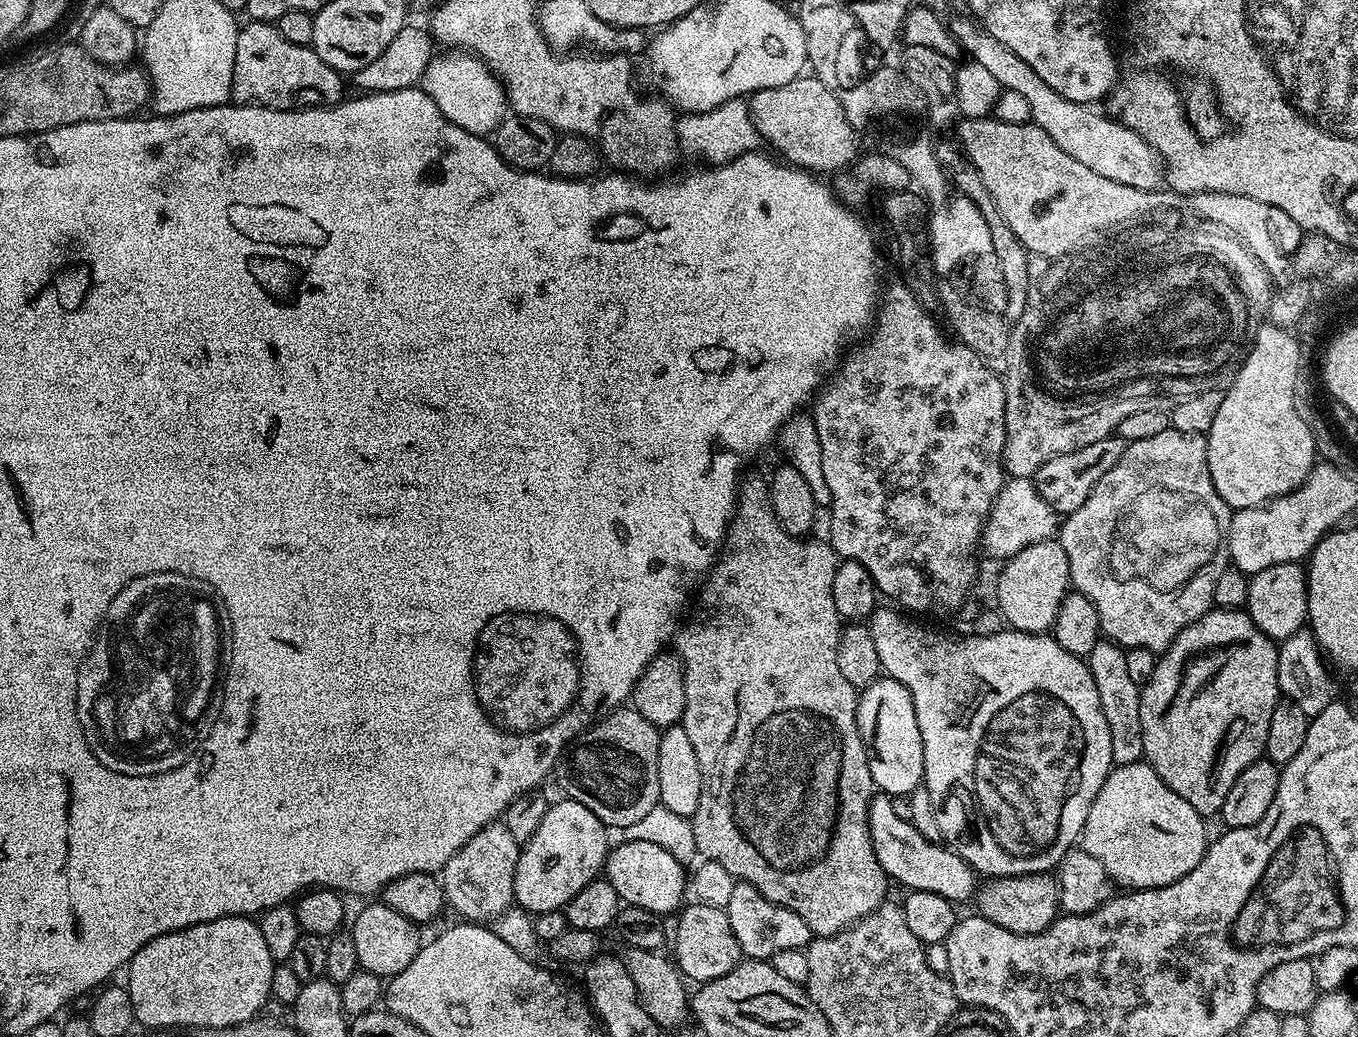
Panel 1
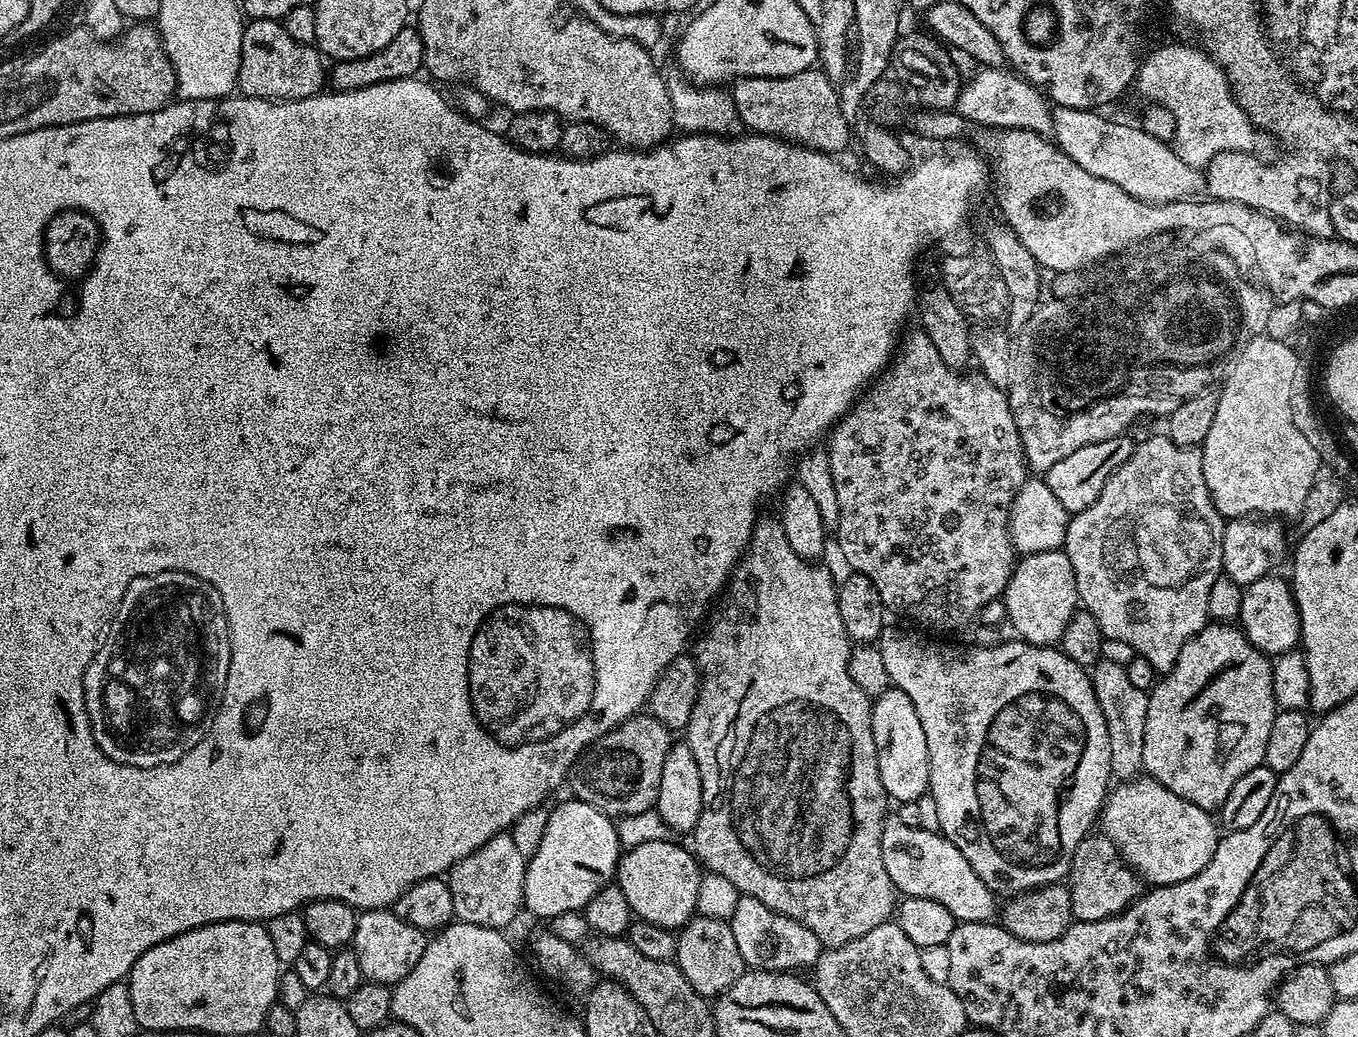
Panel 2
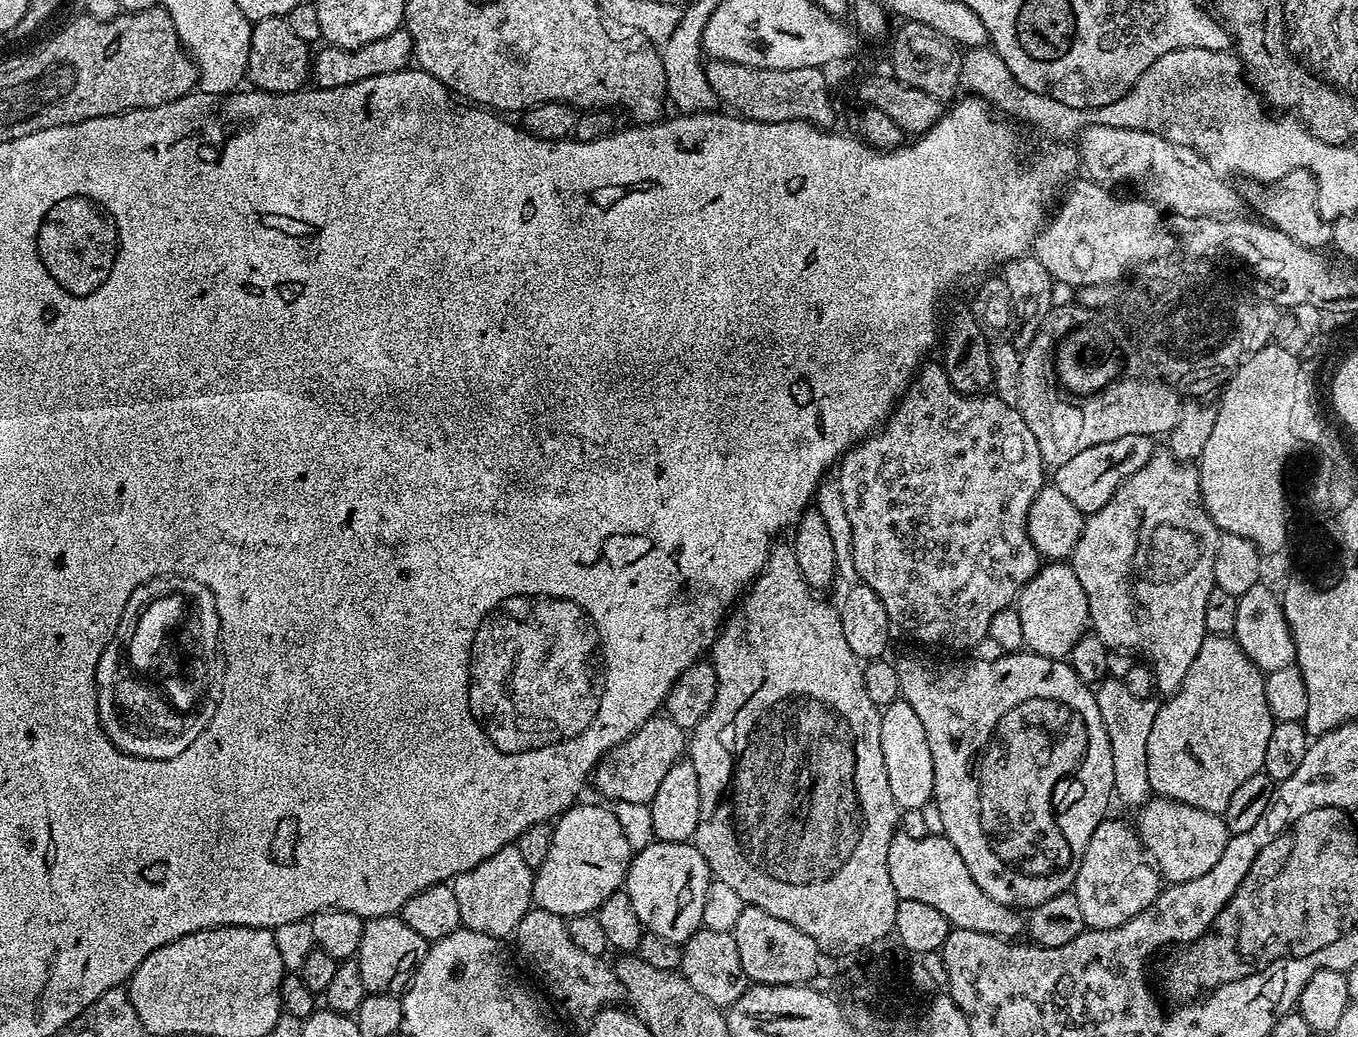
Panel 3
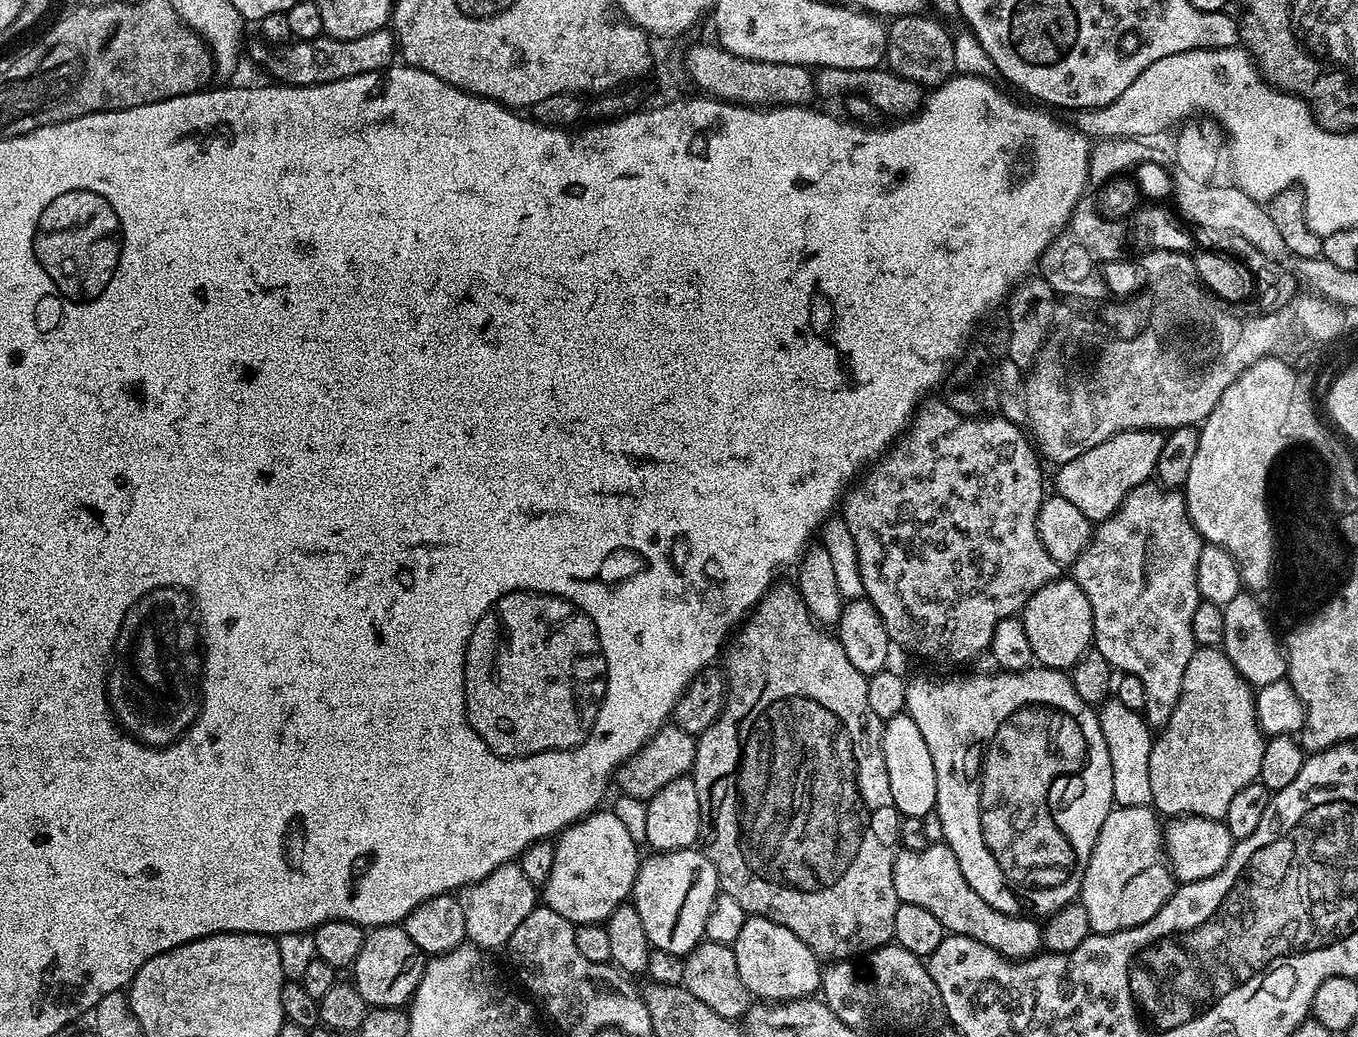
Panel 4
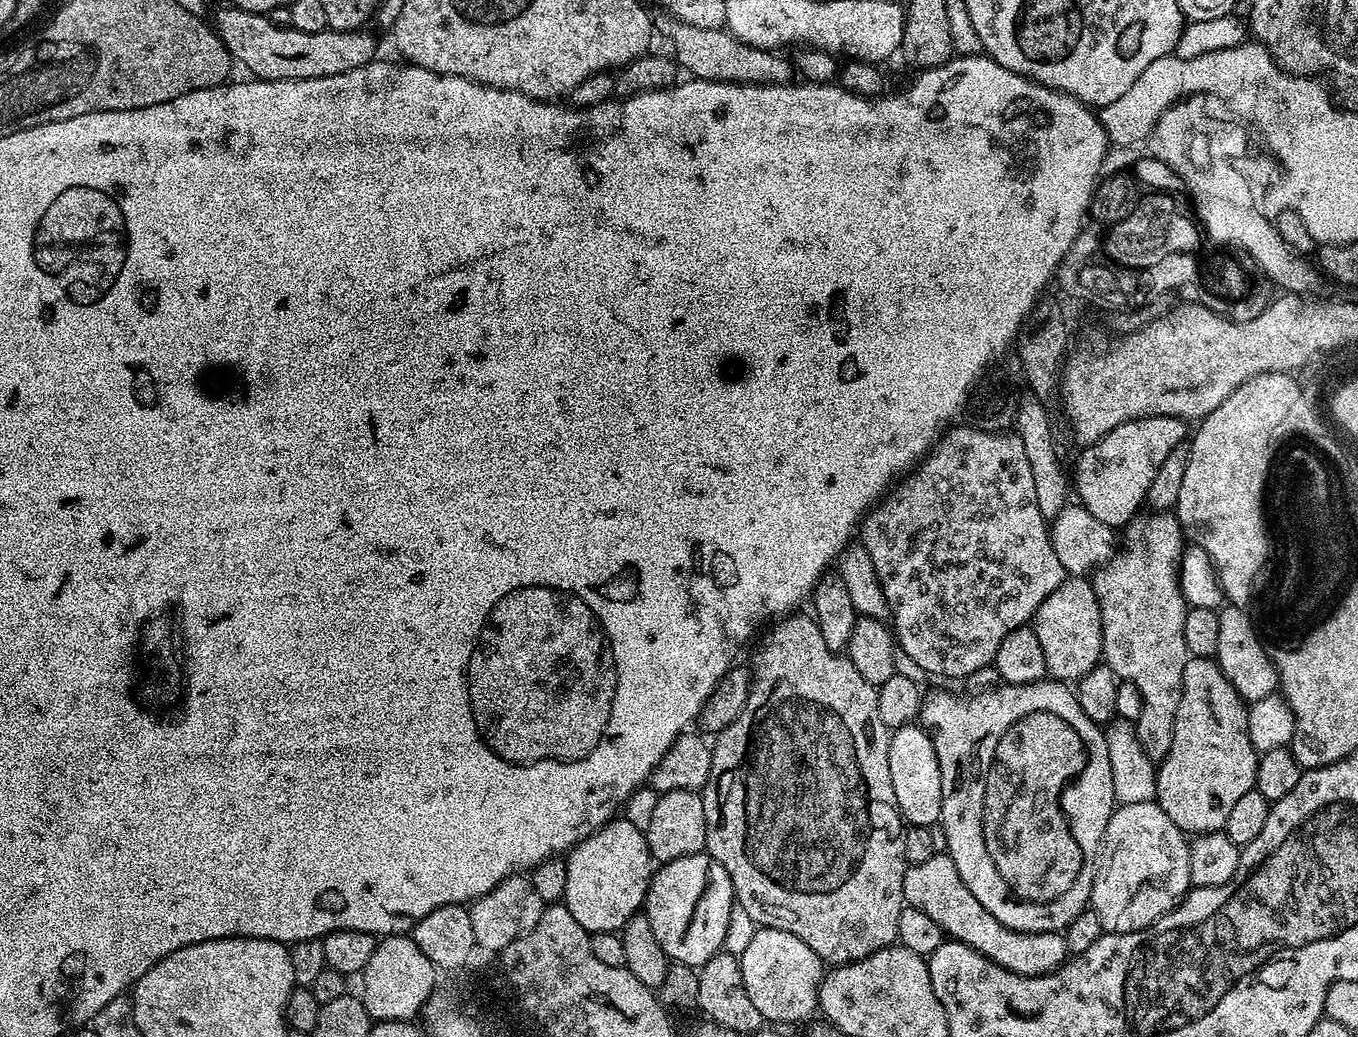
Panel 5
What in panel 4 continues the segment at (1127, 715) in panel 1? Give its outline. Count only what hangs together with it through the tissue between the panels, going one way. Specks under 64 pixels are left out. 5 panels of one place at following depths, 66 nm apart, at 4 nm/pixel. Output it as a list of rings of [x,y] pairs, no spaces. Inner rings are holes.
[[[1117,698],[1099,705],[1098,715],[1106,750],[1110,750],[1110,770],[1114,774],[1114,801],[1119,807],[1146,807],[1152,803],[1150,794],[1150,750],[1154,739],[1145,713],[1124,706]]]

